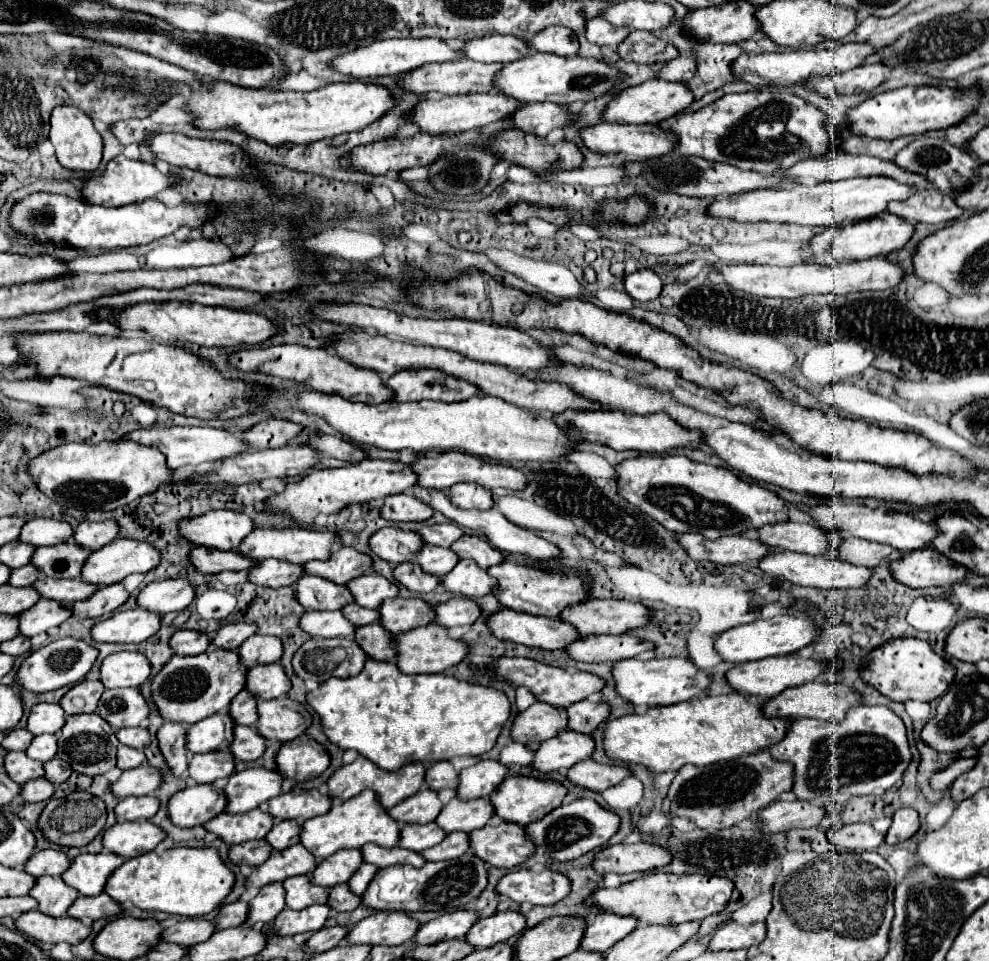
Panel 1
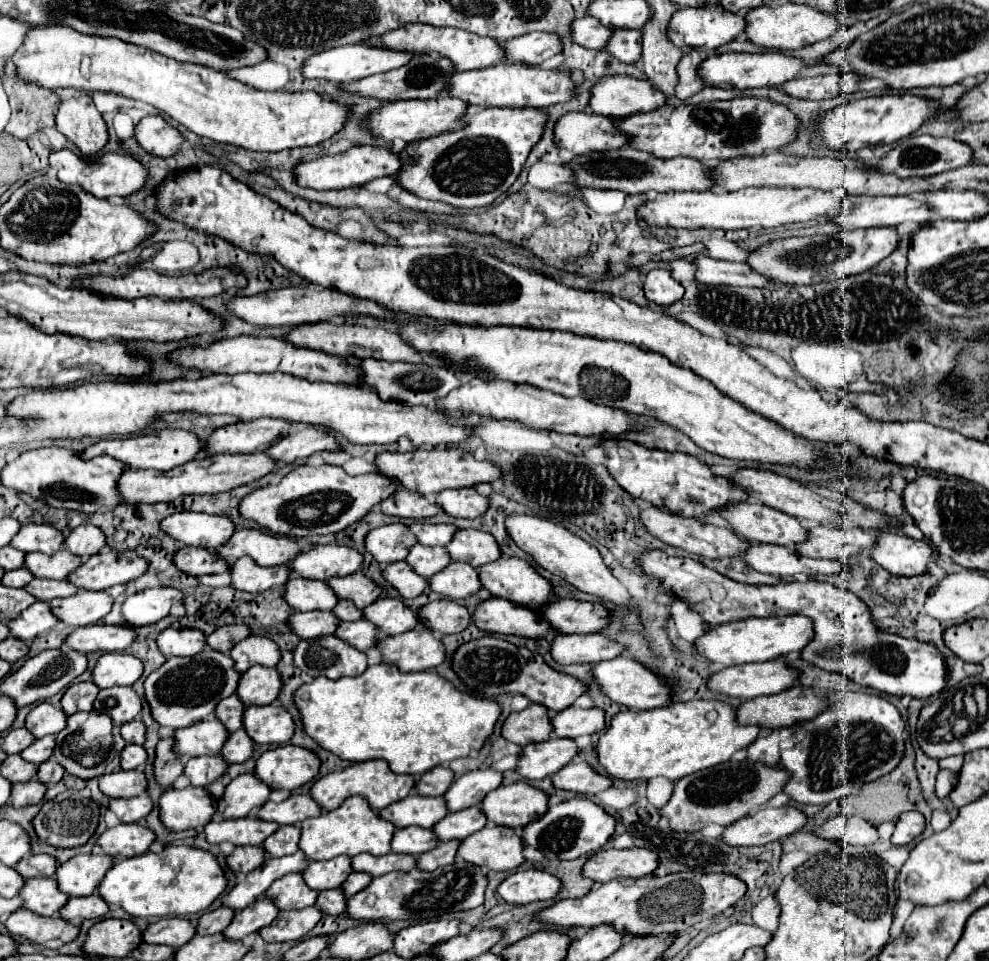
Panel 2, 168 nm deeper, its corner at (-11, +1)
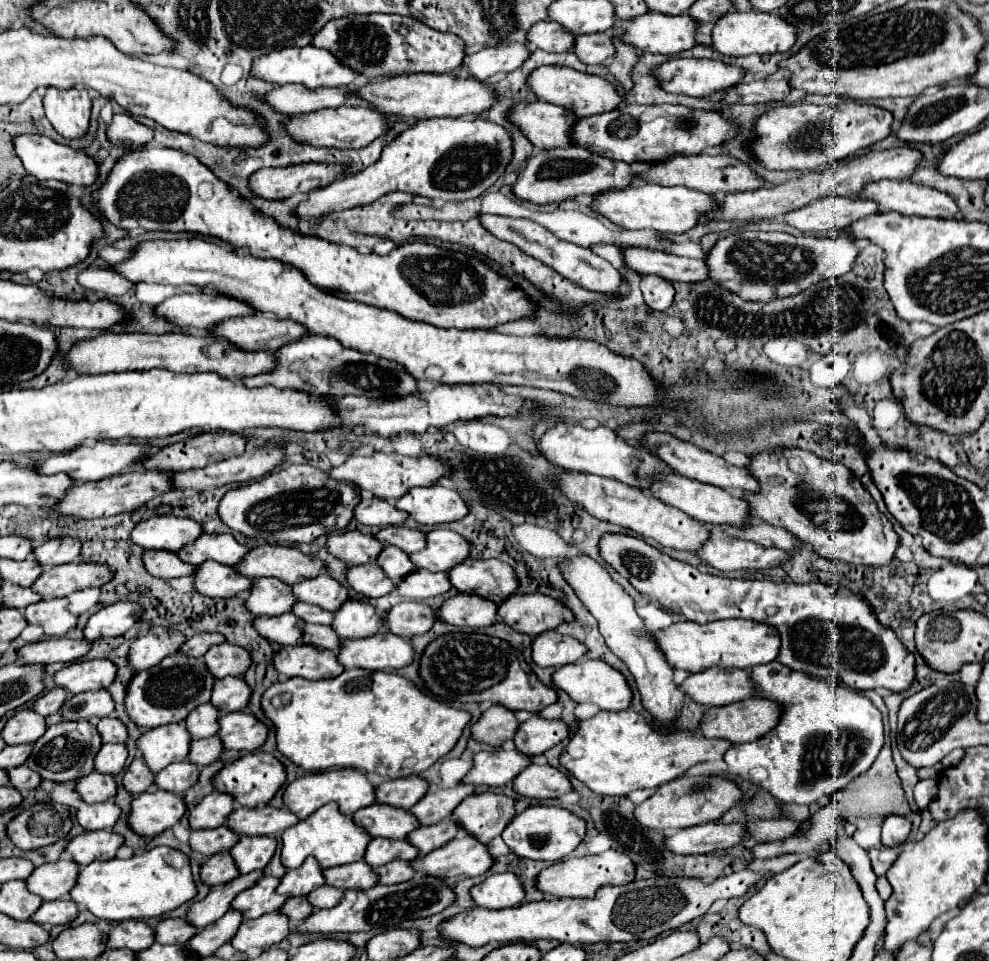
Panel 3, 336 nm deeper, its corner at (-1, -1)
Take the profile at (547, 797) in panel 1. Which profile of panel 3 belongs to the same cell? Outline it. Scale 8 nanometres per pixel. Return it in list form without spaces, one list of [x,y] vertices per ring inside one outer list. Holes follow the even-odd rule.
[[[493,792],[467,796],[451,814],[453,822],[465,828],[481,844],[489,844],[495,836],[499,836],[513,816],[513,798]]]

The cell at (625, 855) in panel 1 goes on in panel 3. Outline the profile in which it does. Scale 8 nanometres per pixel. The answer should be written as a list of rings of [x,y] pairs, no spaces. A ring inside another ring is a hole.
[[[607,850],[597,856],[567,858],[567,860],[555,862],[553,866],[539,872],[535,886],[545,896],[553,896],[553,898],[593,898],[597,888],[629,884],[633,880],[633,876],[635,876],[635,866],[633,866],[631,858],[621,852]]]

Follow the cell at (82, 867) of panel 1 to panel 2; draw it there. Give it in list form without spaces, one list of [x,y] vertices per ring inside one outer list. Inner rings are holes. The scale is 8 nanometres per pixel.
[[[107,854],[73,856],[57,868],[55,876],[59,880],[59,890],[67,892],[67,896],[91,896],[113,864],[113,858]]]

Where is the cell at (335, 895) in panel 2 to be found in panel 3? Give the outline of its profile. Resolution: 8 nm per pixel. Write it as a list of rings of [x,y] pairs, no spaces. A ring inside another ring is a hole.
[[[287,898],[287,902],[279,908],[281,914],[285,914],[289,918],[289,926],[297,926],[297,922],[301,922],[301,918],[307,918],[313,910],[309,910],[305,898]]]

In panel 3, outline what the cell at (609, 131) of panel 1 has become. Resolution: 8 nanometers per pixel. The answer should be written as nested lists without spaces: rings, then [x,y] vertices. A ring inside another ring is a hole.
[[[543,100],[519,102],[509,110],[507,118],[531,140],[537,150],[567,146],[569,130],[573,128],[573,120],[577,120],[577,116],[563,106]]]

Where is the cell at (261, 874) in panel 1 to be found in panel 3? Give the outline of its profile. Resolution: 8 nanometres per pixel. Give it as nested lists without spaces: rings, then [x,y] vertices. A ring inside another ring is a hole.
[[[251,872],[247,876],[239,876],[223,886],[215,886],[211,888],[211,892],[199,900],[199,902],[193,902],[187,910],[187,922],[191,926],[195,926],[197,930],[205,928],[207,924],[213,924],[215,920],[219,920],[229,908],[231,908],[231,900],[235,898],[237,892],[249,888],[257,878],[261,878],[261,872]]]

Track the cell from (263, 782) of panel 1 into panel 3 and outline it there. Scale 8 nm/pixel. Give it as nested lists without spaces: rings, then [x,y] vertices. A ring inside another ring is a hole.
[[[211,792],[195,808],[191,808],[189,826],[191,830],[217,828],[227,822],[231,810],[233,810],[233,798],[221,792]]]

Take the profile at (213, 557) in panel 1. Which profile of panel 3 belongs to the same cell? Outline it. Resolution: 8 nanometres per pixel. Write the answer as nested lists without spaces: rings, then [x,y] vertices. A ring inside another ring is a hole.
[[[167,550],[143,552],[143,566],[151,576],[163,578],[163,580],[171,580],[171,578],[179,578],[179,576],[191,576],[195,570],[195,566],[181,562],[175,552],[167,552]]]

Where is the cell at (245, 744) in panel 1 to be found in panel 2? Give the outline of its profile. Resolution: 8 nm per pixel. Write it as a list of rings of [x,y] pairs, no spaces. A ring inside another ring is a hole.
[[[241,728],[233,734],[229,734],[227,738],[227,744],[223,744],[223,758],[233,764],[233,762],[245,762],[253,756],[253,746],[255,742],[251,740],[251,736],[247,736],[247,732]]]

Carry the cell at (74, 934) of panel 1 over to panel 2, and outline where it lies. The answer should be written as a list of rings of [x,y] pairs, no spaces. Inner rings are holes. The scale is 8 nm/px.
[[[27,908],[13,912],[7,918],[5,926],[7,926],[11,936],[21,936],[21,938],[27,938],[27,940],[37,942],[37,944],[45,944],[51,940],[73,942],[81,932],[79,924],[73,924],[69,920],[63,920],[63,918],[37,916],[35,912],[31,912]]]

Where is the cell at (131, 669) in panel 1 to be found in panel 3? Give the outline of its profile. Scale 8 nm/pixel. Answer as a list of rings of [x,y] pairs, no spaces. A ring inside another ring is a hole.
[[[83,660],[73,662],[53,674],[57,686],[71,694],[107,688],[117,676],[117,666],[111,660]]]

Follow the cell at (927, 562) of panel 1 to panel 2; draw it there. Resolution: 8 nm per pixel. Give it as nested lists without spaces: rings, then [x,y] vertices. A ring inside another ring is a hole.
[[[881,532],[871,558],[895,576],[921,576],[933,562],[933,550],[925,540]]]

